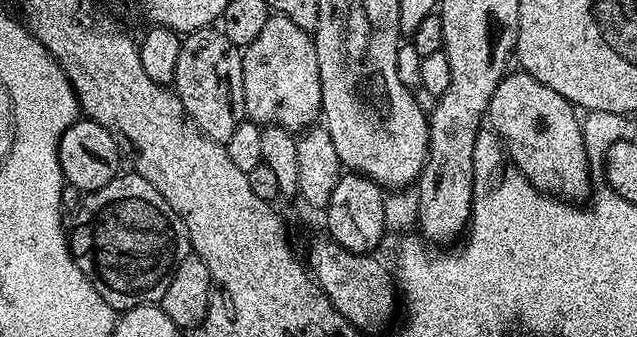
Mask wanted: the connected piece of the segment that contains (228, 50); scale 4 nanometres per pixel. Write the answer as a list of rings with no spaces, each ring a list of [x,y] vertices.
[[[214,26],[185,33],[172,85],[194,125],[208,138],[225,142],[247,119],[242,52]]]

